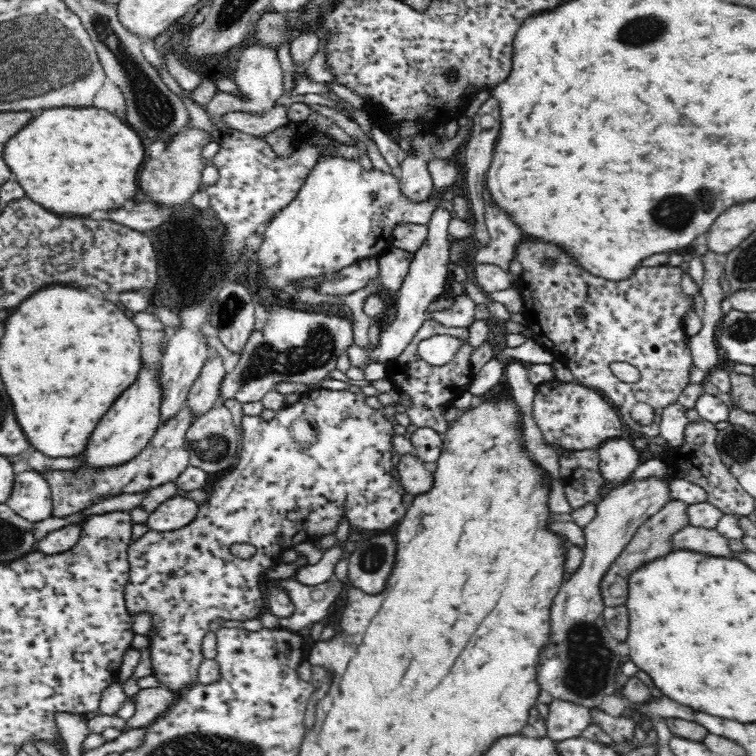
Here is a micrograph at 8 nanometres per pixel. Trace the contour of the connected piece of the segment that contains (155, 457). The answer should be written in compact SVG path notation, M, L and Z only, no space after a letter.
M184 406L176 418L159 424L148 446L134 460L122 466L116 466L110 470L87 470L87 468L78 467L78 472L69 470L45 473L44 477L48 479L52 491L52 515L68 516L89 507L98 499L146 489L152 490L165 482L176 480L188 468L189 454L184 450L186 434L198 417L190 407Z

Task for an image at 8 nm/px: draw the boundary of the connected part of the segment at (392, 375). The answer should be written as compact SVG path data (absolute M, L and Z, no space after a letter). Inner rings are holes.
M426 319L414 335L408 349L395 359L389 360L386 363L385 378L389 379L395 392L402 392L406 396L408 404L404 405L404 412L410 419L411 428L431 428L440 434L444 433L448 428L449 422L446 419L446 409L454 406L456 397L462 392L468 391L475 374L472 372L470 358L472 351L475 349L468 341L470 338L470 330L468 327L444 326L435 319ZM434 335L451 336L457 338L460 343L460 348L456 350L454 358L444 364L444 366L432 366L424 362L418 354L418 344L421 340L426 340Z

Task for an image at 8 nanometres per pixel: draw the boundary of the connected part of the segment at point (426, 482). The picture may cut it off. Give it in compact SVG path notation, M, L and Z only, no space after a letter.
M413 452L400 457L396 473L399 474L399 481L408 494L417 495L432 487L433 472L424 468L424 461Z

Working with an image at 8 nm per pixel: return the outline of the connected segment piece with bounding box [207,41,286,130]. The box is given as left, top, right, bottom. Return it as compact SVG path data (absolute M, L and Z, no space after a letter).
M251 41L244 44L244 50L239 56L233 74L236 94L217 90L208 104L208 112L215 118L218 128L226 130L225 125L219 121L219 117L228 112L244 112L250 116L262 116L277 106L278 100L285 94L284 74L276 52L269 50L267 46L253 46Z

